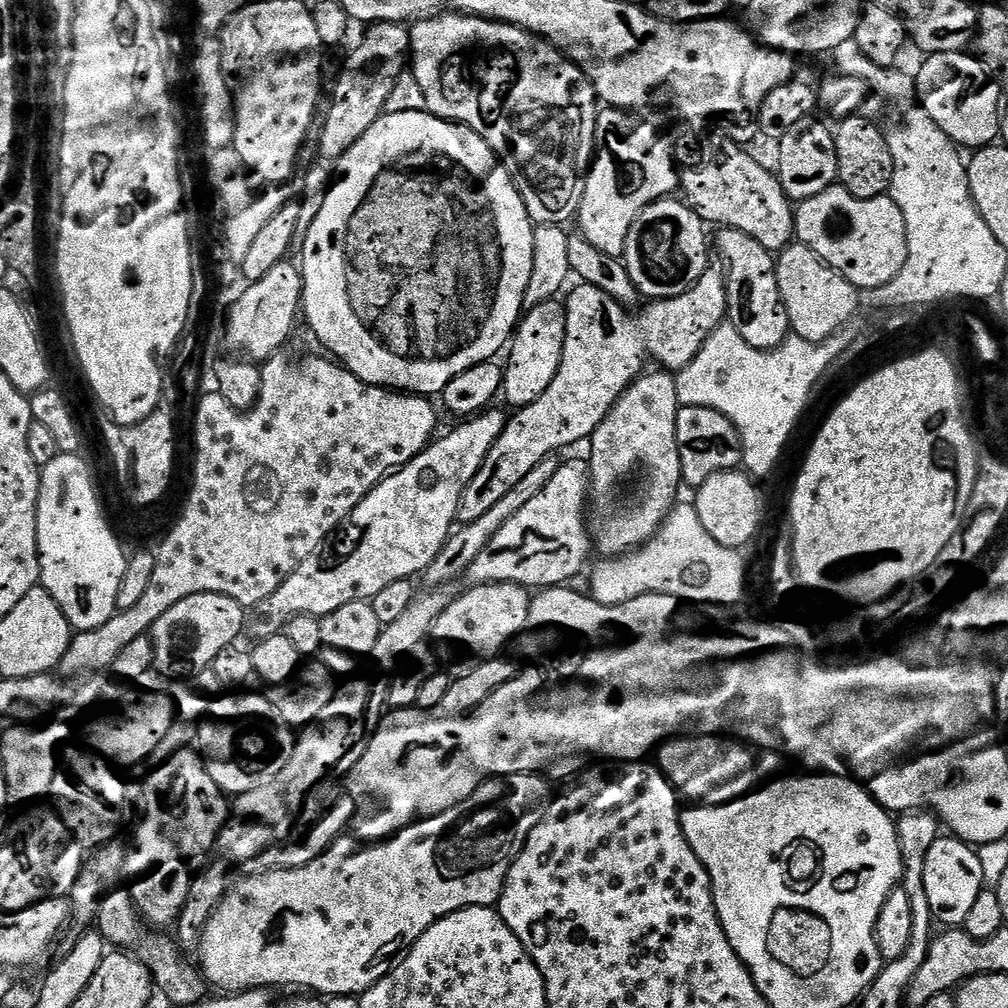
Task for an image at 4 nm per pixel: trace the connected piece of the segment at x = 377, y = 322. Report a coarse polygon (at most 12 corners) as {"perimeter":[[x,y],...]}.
{"perimeter":[[427,110],[340,157],[302,316],[425,398],[501,355],[534,225]]}

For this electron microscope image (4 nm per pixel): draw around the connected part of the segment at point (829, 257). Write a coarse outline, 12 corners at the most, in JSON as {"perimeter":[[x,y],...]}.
{"perimeter":[[833,186],[795,205],[795,239],[855,288],[906,266],[891,195]]}

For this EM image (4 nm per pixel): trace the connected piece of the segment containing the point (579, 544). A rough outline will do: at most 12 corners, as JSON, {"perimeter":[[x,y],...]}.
{"perimeter":[[561,463],[468,567],[469,585],[567,585],[594,548],[585,465]]}

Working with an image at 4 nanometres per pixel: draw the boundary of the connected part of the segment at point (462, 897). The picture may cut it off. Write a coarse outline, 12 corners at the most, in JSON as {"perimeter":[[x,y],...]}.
{"perimeter":[[545,777],[233,883],[198,967],[224,994],[359,997],[499,905]]}

